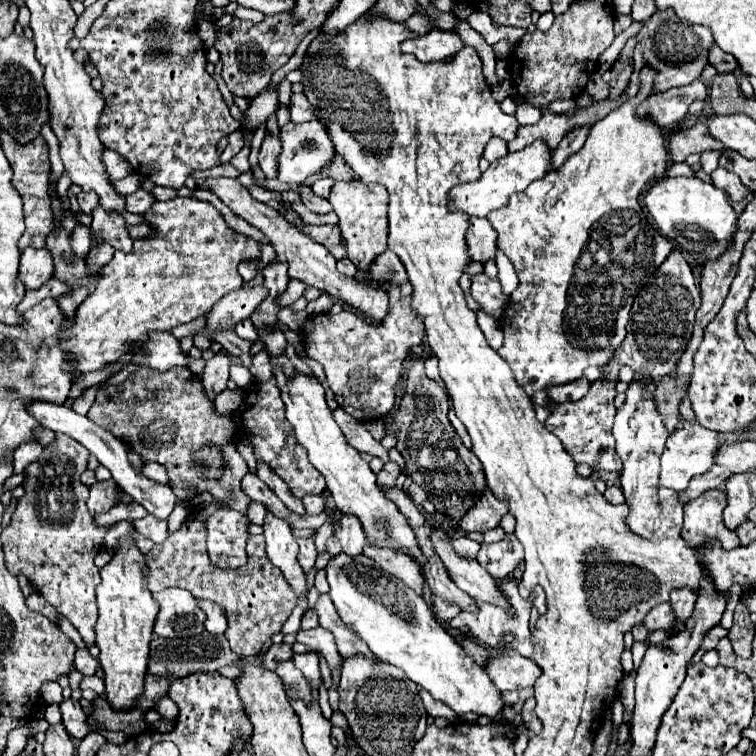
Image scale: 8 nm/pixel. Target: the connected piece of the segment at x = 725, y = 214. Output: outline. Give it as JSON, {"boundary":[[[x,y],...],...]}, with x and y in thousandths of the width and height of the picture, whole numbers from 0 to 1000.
{"boundary":[[[884,235],[868,238],[852,257],[852,272],[865,288],[876,312],[886,315],[899,331],[910,336],[934,336],[939,344],[950,341],[974,307],[974,280],[963,259],[947,246],[926,235]]]}

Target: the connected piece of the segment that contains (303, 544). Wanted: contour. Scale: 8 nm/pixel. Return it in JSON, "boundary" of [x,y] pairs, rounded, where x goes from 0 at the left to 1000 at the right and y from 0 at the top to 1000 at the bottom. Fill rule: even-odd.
{"boundary":[[[394,712],[394,720],[397,720],[394,743],[397,743],[397,749],[402,751],[402,757],[410,757],[410,751],[415,749],[419,738],[415,714],[413,714],[413,712]]]}

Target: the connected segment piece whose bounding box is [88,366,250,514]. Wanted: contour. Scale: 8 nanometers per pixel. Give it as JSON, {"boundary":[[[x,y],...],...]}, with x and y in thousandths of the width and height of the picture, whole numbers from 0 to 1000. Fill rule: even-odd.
{"boundary":[[[185,484],[161,508],[132,508],[116,553],[138,569],[148,571],[188,606],[214,614],[222,624],[222,640],[230,648],[235,664],[267,651],[278,651],[286,661],[298,661],[307,675],[320,680],[328,677],[331,659],[320,651],[317,643],[320,632],[328,627],[328,616],[310,590],[312,561],[302,550],[286,548],[283,534],[267,516],[265,500],[249,487],[204,492],[201,487]],[[278,587],[291,587],[299,598],[299,622],[288,638],[267,635],[267,630],[262,630],[265,619],[254,611],[254,601]]]}

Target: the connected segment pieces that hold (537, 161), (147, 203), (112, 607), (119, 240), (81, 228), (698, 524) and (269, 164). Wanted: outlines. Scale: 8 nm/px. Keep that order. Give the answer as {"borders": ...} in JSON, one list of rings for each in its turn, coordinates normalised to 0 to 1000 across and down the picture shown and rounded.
{"borders":[[[[709,185],[706,190],[696,193],[688,201],[669,204],[667,209],[651,214],[646,220],[646,225],[635,230],[632,238],[606,243],[595,251],[595,265],[598,265],[595,267],[595,280],[616,280],[619,286],[632,286],[632,288],[646,286],[651,278],[664,275],[672,267],[675,257],[690,254],[690,251],[696,251],[696,246],[704,238],[712,238],[712,235],[722,233],[722,228],[728,222],[728,209],[730,209],[730,198],[717,185]]],[[[180,251],[177,257],[167,259],[167,275],[172,275],[172,280],[183,280],[183,283],[190,283],[204,267],[206,265],[193,251]]],[[[161,712],[153,735],[132,754],[135,770],[127,775],[130,823],[127,854],[132,857],[132,881],[138,886],[138,921],[151,939],[175,939],[190,915],[196,857],[201,847],[201,828],[209,812],[209,799],[193,772],[190,735],[175,714]]],[[[135,272],[124,275],[122,280],[122,310],[138,315],[138,320],[153,331],[172,333],[175,328],[175,317],[172,310],[167,310],[167,294],[161,286],[156,286],[156,280],[140,280]]],[[[103,296],[103,302],[93,312],[93,323],[103,339],[114,339],[119,331],[119,323],[122,323],[119,320],[119,304],[111,296]]],[[[939,648],[931,651],[929,656],[913,661],[905,667],[905,696],[902,696],[902,712],[907,714],[907,720],[913,725],[929,725],[929,720],[934,720],[934,714],[950,714],[955,720],[955,725],[966,728],[971,722],[979,720],[974,704],[966,704],[958,693],[955,693],[955,675],[960,672],[960,651],[958,648]]],[[[352,177],[347,196],[344,196],[344,206],[341,206],[341,217],[347,222],[347,228],[352,230],[352,235],[362,235],[365,233],[365,209],[370,204],[370,185],[365,180]]]]}

